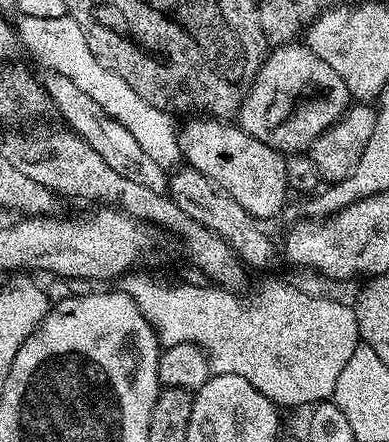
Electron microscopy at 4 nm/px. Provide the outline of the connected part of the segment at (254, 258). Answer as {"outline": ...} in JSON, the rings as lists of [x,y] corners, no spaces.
{"outline":[[[180,166],[168,176],[166,192],[172,197],[178,210],[186,214],[186,218],[194,218],[194,222],[206,226],[206,230],[218,234],[218,238],[226,241],[245,269],[257,268],[258,271],[264,272],[267,268],[275,266],[276,256],[278,260],[277,241],[275,244],[260,229],[263,228],[261,221],[251,216],[246,210],[242,210],[242,206],[238,206],[238,202],[234,202],[234,198],[230,198],[230,194],[226,194],[226,190],[221,188],[215,180],[206,178],[206,174],[198,170]]]}

